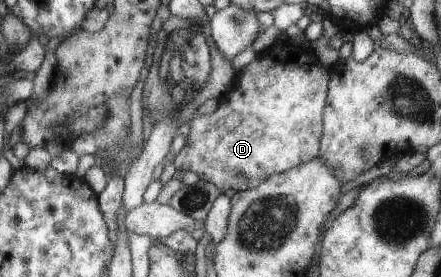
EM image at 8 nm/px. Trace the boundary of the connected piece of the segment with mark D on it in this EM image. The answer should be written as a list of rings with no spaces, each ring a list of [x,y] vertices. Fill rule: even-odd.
[[[274,42],[238,71],[234,86],[221,96],[214,112],[194,116],[188,122],[188,139],[172,159],[175,170],[190,170],[224,193],[230,188],[236,191],[254,188],[270,175],[307,163],[319,154],[329,79],[327,69],[310,50],[291,42]]]

